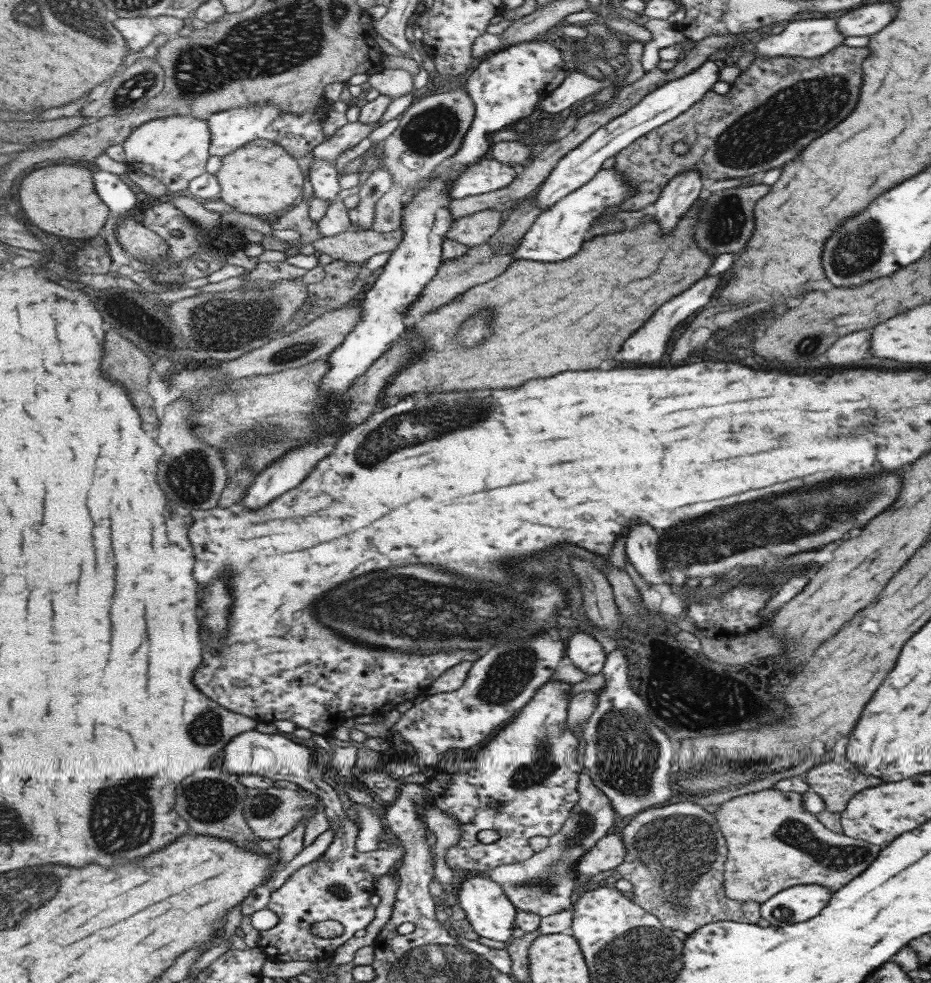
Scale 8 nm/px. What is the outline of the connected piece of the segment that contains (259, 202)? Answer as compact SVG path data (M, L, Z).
M257 139L247 143L245 147L238 148L230 155L221 158L222 165L216 172L219 184L222 185L222 199L228 202L237 211L245 214L265 215L290 210L301 199L305 174L299 166L297 159L280 144L267 139Z

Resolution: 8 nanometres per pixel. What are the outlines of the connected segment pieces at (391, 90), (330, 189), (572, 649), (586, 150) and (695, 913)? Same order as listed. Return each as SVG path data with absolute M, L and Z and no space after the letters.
M381 68L370 75L367 81L371 88L377 89L381 95L386 94L393 98L401 98L415 90L413 75L402 69Z
M314 157L313 163L308 170L308 180L312 184L313 192L320 199L329 201L337 198L341 192L339 184L340 173L337 172L336 161L326 161Z
M575 633L567 644L567 657L572 664L587 671L588 676L599 674L606 665L607 652L594 635Z
M706 60L694 68L689 74L681 78L666 82L646 94L635 106L627 112L616 116L605 126L602 126L593 136L590 136L581 146L575 148L562 158L558 165L553 169L549 178L542 184L536 192L536 201L544 210L554 207L564 196L578 191L585 186L603 168L605 160L609 156L614 157L620 150L637 140L642 134L653 130L665 122L672 120L678 114L686 111L693 102L699 100L710 90L717 80L718 68L713 61Z
M681 802L681 804L671 804L671 806L663 806L663 808L653 808L653 810L647 810L647 812L643 812L643 816L635 816L633 820L630 820L627 825L622 828L620 837L624 842L626 855L624 861L619 864L619 866L616 866L615 870L619 873L619 876L623 878L623 880L628 880L632 884L633 891L628 894L628 897L631 898L631 900L633 900L636 905L639 905L639 908L646 909L648 913L658 917L658 920L663 925L666 925L667 928L680 930L686 935L690 932L696 931L697 928L702 927L704 924L714 923L720 920L756 924L757 920L760 918L760 904L758 902L741 902L728 899L725 896L724 890L722 888L722 882L724 881L722 872L724 869L724 862L727 852L725 840L723 840L723 836L721 836L721 834L719 834L719 830L717 830L715 818L713 818L709 812L705 812L703 808L695 806L693 802L685 802L685 804Z

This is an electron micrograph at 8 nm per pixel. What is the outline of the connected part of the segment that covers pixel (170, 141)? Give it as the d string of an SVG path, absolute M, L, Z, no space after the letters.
M167 116L153 120L137 128L123 144L126 152L125 164L132 171L141 171L158 178L168 186L169 192L190 189L190 182L207 172L207 160L209 160L210 146L213 144L209 120L201 120L195 116Z

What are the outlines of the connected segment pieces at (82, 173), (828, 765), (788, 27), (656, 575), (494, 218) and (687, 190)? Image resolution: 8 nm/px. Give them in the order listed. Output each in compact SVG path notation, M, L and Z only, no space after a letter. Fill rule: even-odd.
M77 164L51 165L33 172L21 184L21 204L29 220L57 236L93 239L105 227L112 212L97 191L95 172Z
M839 749L829 755L826 762L813 766L803 776L809 790L823 800L824 810L838 813L856 792L882 783L879 777L860 773Z
M815 17L813 20L800 18L799 20L788 21L773 31L773 34L758 41L753 51L755 57L776 57L776 56L792 56L803 58L815 58L823 56L829 50L840 46L844 36L836 29L836 19L828 17Z
M635 524L625 538L625 556L629 564L635 568L635 572L647 582L647 584L663 584L663 564L657 554L657 542L659 536L643 524Z
M487 209L455 221L446 236L465 243L469 248L486 243L501 228L509 210Z
M685 170L672 176L662 188L658 199L653 203L655 213L652 218L663 233L670 232L677 225L679 217L689 208L689 204L704 193L701 179L697 170Z

